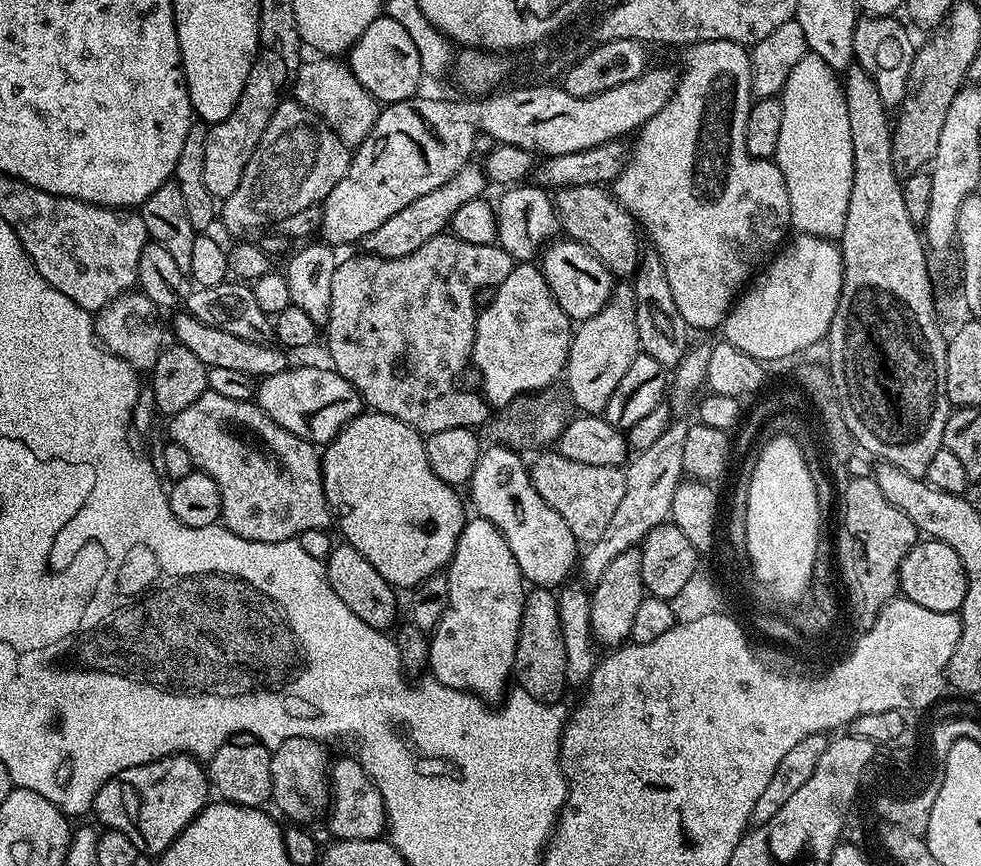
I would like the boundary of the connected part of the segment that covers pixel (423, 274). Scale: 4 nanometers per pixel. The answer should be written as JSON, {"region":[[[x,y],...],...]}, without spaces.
{"region":[[[441,234],[430,238],[430,242],[418,246],[418,250],[414,250],[402,258],[390,258],[387,260],[381,256],[371,254],[359,255],[352,256],[349,260],[341,259],[334,270],[334,286],[330,286],[330,318],[326,325],[326,331],[328,331],[328,356],[332,359],[329,360],[331,367],[335,368],[338,374],[342,374],[342,378],[346,378],[346,382],[350,382],[350,386],[354,386],[354,390],[359,394],[361,401],[371,411],[381,412],[390,418],[398,418],[398,422],[410,426],[414,431],[421,434],[437,432],[438,430],[454,430],[455,428],[476,430],[479,429],[479,424],[481,426],[487,425],[490,420],[488,401],[484,399],[479,391],[467,392],[466,389],[459,388],[456,385],[456,379],[459,378],[460,371],[464,367],[469,367],[472,358],[472,347],[476,341],[476,318],[478,315],[476,295],[483,288],[489,287],[488,289],[491,289],[504,281],[506,274],[510,274],[510,270],[514,266],[512,256],[506,254],[506,250],[502,250],[497,243],[474,246],[474,242],[462,242],[458,237],[451,234]]]}

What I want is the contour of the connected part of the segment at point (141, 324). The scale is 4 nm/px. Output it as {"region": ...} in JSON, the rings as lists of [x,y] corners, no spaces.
{"region":[[[133,290],[125,292],[123,296],[118,299],[112,300],[94,316],[94,327],[96,330],[96,338],[108,349],[113,352],[118,358],[122,358],[130,367],[137,370],[151,370],[156,365],[156,360],[161,354],[162,349],[165,347],[164,332],[166,336],[166,328],[160,325],[161,313],[158,311],[156,305],[150,302],[150,298],[146,298],[143,292]]]}

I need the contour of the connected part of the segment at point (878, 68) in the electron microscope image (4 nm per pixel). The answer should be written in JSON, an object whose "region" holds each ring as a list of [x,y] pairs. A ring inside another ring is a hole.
{"region":[[[895,15],[857,19],[852,47],[855,61],[866,70],[866,74],[870,74],[874,86],[878,86],[878,95],[882,97],[884,107],[889,110],[899,109],[904,100],[910,66],[917,49],[917,45],[912,44],[911,34],[896,19]]]}

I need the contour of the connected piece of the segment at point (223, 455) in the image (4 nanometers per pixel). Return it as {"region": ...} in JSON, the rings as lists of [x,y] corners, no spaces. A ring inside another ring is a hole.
{"region":[[[207,391],[198,402],[171,417],[169,424],[172,424],[168,428],[171,443],[183,446],[190,453],[193,465],[218,482],[218,494],[222,494],[222,524],[234,534],[254,542],[296,540],[306,530],[327,529],[333,523],[324,493],[324,476],[320,473],[321,453],[308,441],[278,426],[259,404],[252,400],[222,398],[222,394]]]}

